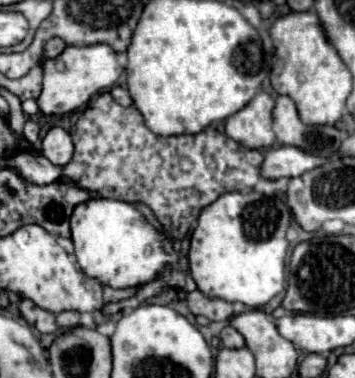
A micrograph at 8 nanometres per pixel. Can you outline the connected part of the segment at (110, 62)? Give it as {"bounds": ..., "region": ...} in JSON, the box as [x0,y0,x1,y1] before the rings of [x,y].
{"bounds":[38,44,122,114],"region":[[[108,44],[94,46],[66,46],[62,54],[56,58],[48,58],[42,62],[42,92],[38,96],[38,108],[44,114],[68,114],[76,108],[84,106],[94,94],[104,88],[112,88],[122,74],[120,64],[116,62],[116,54]]]}

